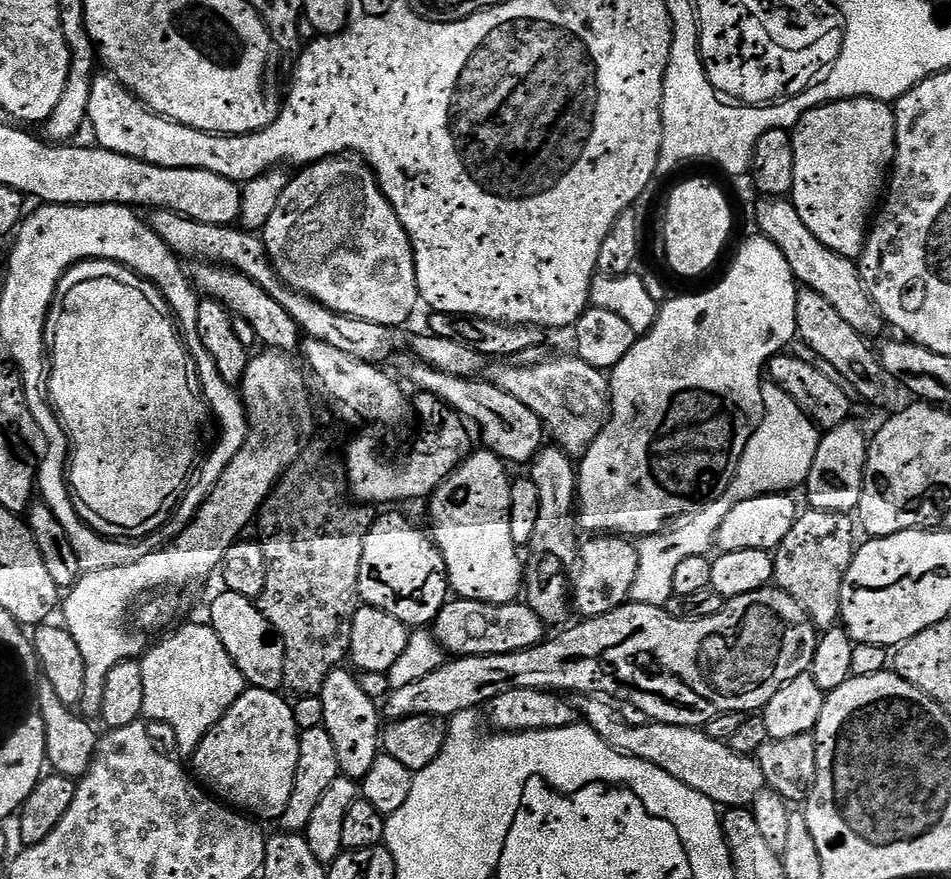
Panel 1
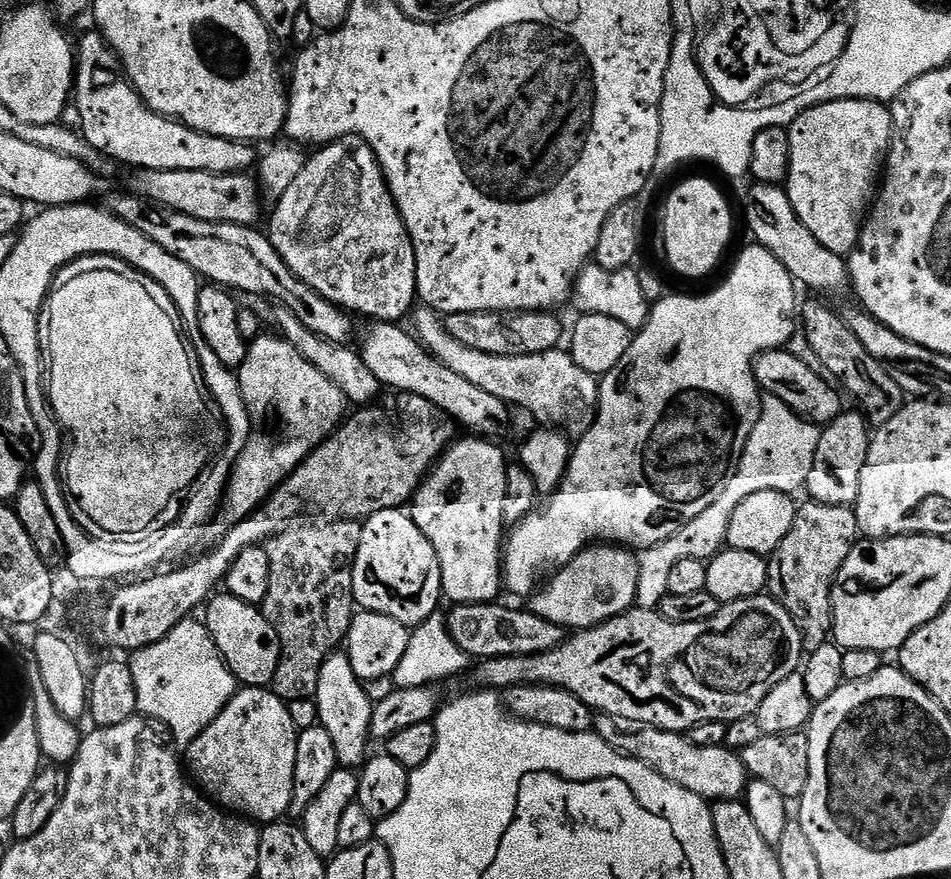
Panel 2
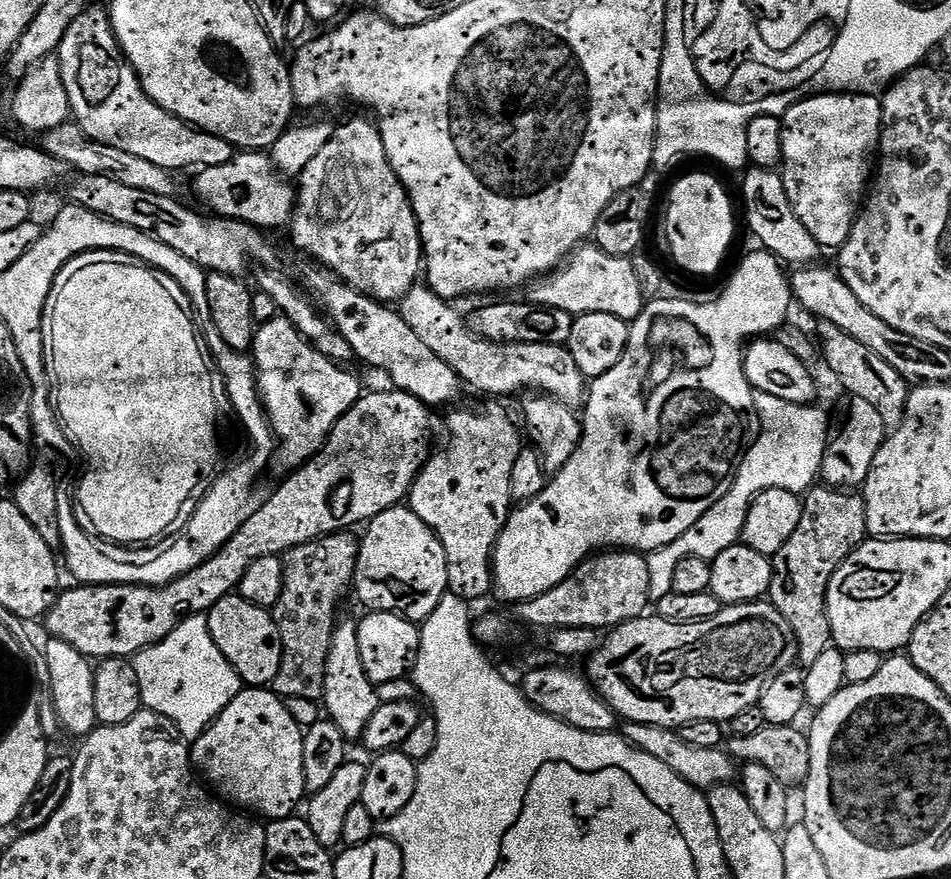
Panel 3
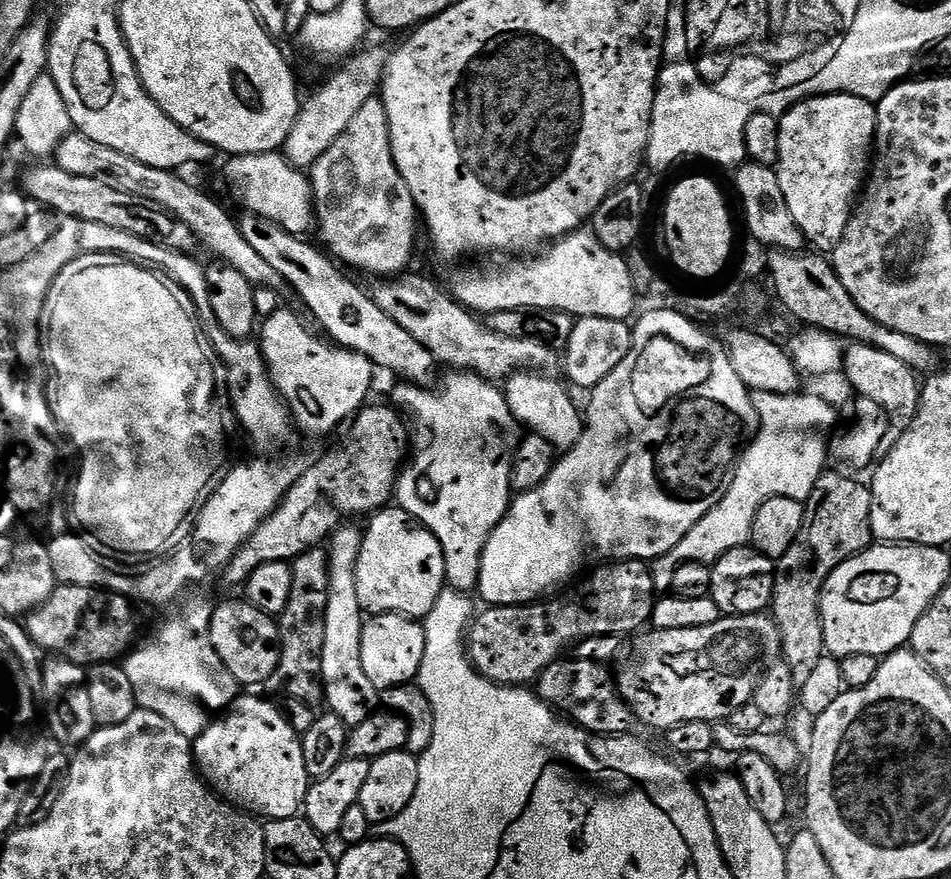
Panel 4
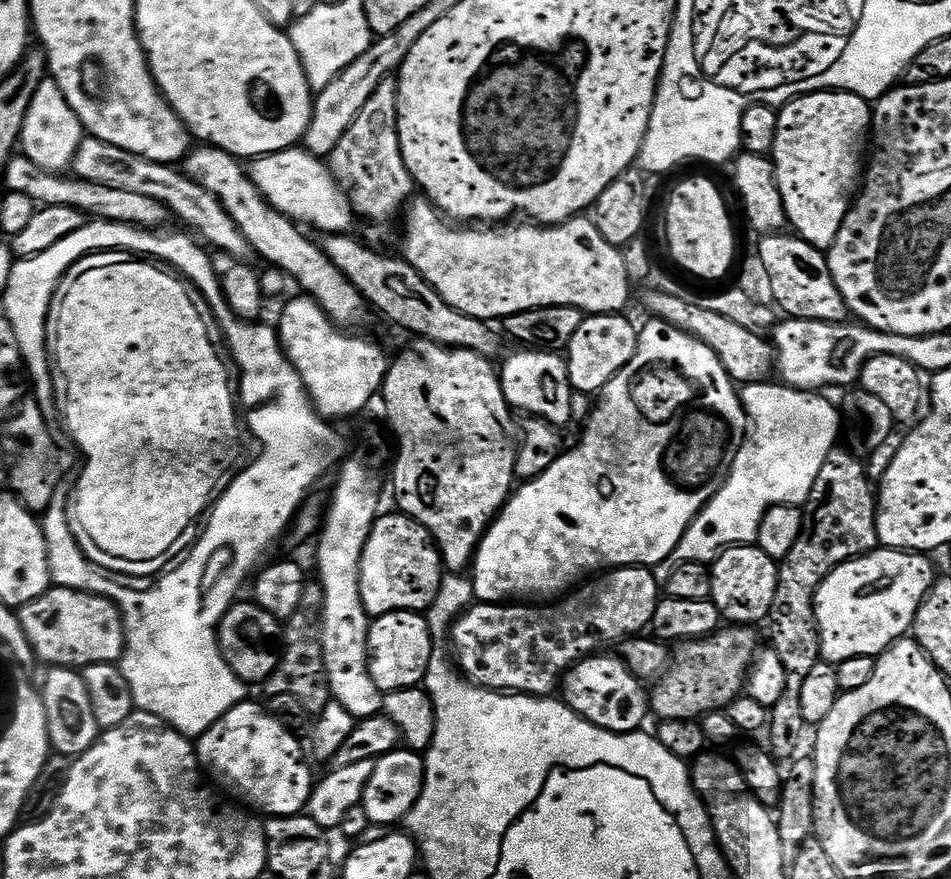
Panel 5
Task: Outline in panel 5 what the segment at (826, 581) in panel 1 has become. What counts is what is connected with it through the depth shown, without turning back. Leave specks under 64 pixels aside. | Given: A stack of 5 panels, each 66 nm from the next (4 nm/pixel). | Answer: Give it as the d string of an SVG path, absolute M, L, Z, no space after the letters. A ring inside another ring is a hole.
M843 446L833 448L814 482L814 490L810 490L807 504L803 505L802 534L798 534L798 542L794 542L794 550L790 550L790 554L786 554L786 558L779 561L778 590L774 594L774 606L770 617L770 624L773 624L770 647L778 654L778 658L782 658L782 666L786 666L786 690L782 690L782 698L778 698L778 702L770 709L770 719L766 729L766 737L768 736L769 740L767 743L777 761L791 761L799 753L796 751L804 740L806 725L802 718L802 682L806 682L810 670L814 670L814 666L822 660L820 631L816 625L816 592L824 579L838 566L842 566L855 556L864 556L868 552L876 551L878 547L876 498L877 493L874 491L873 481L869 479L865 461L859 460L854 453L847 452Z

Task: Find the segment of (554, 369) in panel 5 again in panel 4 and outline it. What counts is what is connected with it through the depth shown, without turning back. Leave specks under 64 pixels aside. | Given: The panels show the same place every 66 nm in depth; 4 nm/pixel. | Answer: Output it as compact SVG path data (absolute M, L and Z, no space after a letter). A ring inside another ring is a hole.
M517 370L507 377L502 391L514 418L528 424L533 433L541 436L556 450L573 448L584 433L585 417L576 409L572 396L555 380L540 370Z

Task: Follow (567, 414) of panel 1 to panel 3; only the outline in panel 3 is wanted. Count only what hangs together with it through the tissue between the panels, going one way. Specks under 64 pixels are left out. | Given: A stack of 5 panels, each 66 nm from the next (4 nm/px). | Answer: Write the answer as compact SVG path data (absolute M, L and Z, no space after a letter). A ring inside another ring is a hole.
M417 286L398 301L400 317L422 338L450 370L459 376L465 385L489 392L489 397L504 398L523 388L536 388L537 393L552 396L569 406L580 406L586 400L586 377L574 366L574 358L563 344L495 344L482 340L468 329L465 317L455 312L447 300L438 298L431 288Z

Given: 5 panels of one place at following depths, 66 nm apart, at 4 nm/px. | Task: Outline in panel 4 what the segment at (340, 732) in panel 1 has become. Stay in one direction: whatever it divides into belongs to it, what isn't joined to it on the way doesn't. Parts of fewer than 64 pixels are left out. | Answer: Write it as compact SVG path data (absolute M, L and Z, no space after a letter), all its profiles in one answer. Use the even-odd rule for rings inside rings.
M341 526L332 533L332 548L327 549L330 594L326 606L326 642L322 648L324 700L327 711L338 714L338 718L349 726L366 722L378 708L378 689L370 678L366 678L366 670L362 670L362 630L366 616L358 602L356 563L363 541L359 527Z

